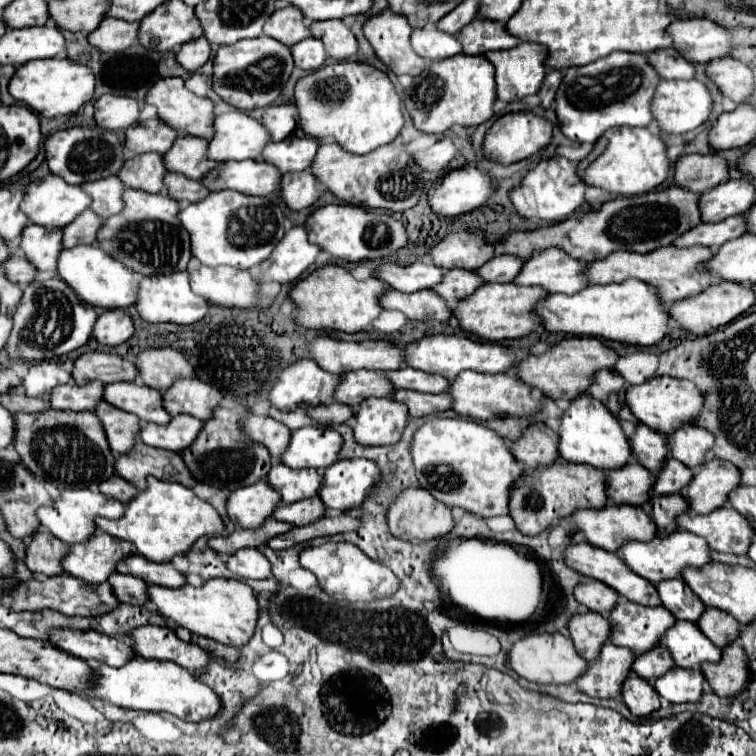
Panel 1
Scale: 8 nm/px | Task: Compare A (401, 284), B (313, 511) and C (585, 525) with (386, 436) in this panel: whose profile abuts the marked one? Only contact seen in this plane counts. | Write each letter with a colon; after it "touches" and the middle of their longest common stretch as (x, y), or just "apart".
A: apart
B: apart
C: apart

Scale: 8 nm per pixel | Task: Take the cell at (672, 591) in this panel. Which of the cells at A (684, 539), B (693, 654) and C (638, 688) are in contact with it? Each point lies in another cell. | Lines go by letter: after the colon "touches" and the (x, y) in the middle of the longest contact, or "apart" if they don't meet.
A: touches (667, 578)
B: touches (686, 620)
C: apart

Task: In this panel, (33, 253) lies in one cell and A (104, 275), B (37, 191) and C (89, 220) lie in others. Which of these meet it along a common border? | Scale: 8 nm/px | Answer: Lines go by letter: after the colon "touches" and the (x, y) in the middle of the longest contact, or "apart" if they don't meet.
A: touches (57, 260)
B: touches (46, 226)
C: touches (62, 239)

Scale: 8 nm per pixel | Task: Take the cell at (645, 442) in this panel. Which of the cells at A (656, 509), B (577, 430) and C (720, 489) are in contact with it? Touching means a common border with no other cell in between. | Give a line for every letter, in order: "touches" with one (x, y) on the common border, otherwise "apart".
A: apart
B: touches (629, 448)
C: apart

